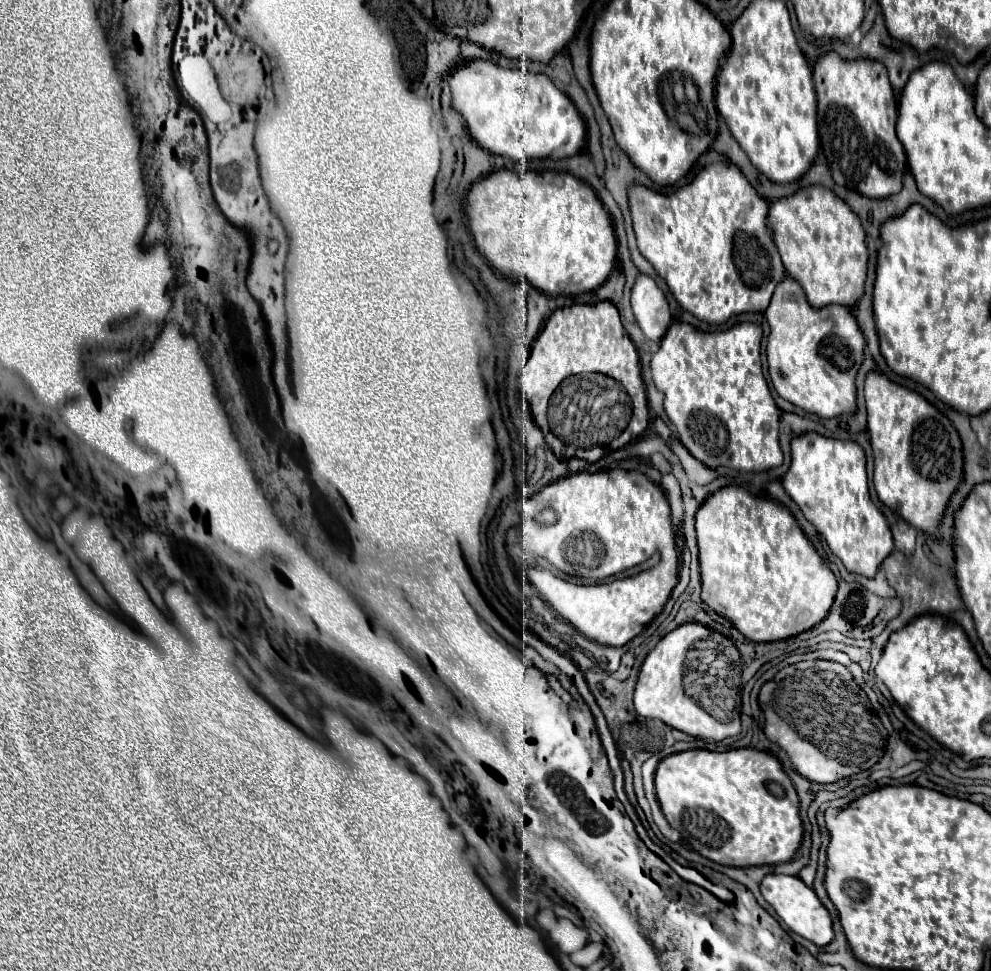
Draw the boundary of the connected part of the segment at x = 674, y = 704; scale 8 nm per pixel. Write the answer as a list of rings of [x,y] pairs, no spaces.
[[[684,623],[670,631],[644,659],[634,707],[638,715],[660,719],[692,737],[722,741],[740,733],[740,687],[736,685],[742,683],[740,675],[740,653],[728,637],[698,623]]]

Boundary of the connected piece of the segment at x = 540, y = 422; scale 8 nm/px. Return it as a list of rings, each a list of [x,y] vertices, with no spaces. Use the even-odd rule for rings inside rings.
[[[600,301],[598,305],[572,305],[564,309],[556,309],[550,319],[546,321],[544,329],[540,331],[538,339],[534,341],[532,353],[522,367],[520,375],[520,389],[524,397],[530,403],[532,415],[536,425],[546,437],[546,443],[550,445],[552,453],[558,459],[564,459],[564,447],[562,441],[556,439],[546,421],[546,409],[548,399],[552,391],[570,375],[578,373],[602,373],[608,375],[624,385],[632,399],[632,419],[628,423],[628,443],[634,441],[646,427],[648,427],[648,407],[646,407],[646,391],[640,377],[640,359],[636,353],[636,347],[628,333],[624,331],[620,323],[618,309],[610,301]],[[616,325],[616,331],[614,331]]]

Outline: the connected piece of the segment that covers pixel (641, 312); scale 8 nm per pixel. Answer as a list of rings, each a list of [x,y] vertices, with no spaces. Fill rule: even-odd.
[[[644,273],[636,277],[636,283],[632,287],[632,311],[636,323],[650,341],[660,341],[672,321],[662,289],[652,277]]]

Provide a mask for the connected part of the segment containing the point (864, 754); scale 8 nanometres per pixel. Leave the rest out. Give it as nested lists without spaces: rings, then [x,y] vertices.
[[[800,661],[780,669],[774,679],[762,685],[758,703],[766,719],[764,735],[788,753],[794,769],[808,781],[834,783],[856,775],[876,765],[886,751],[886,729],[884,725],[876,725],[878,719],[870,711],[866,693],[856,685],[852,673],[834,661]]]

